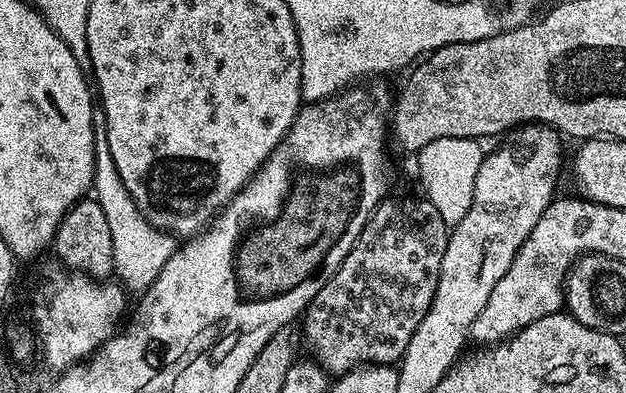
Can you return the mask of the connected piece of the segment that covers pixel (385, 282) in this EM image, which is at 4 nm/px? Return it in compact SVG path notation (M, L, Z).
M425 196L392 197L384 199L374 209L352 251L348 251L332 279L320 287L300 318L301 340L305 348L306 345L310 348L309 356L327 374L341 375L364 365L394 365L401 361L408 339L412 339L412 331L420 327L420 319L424 319L436 295L440 263L450 238L448 225Z

